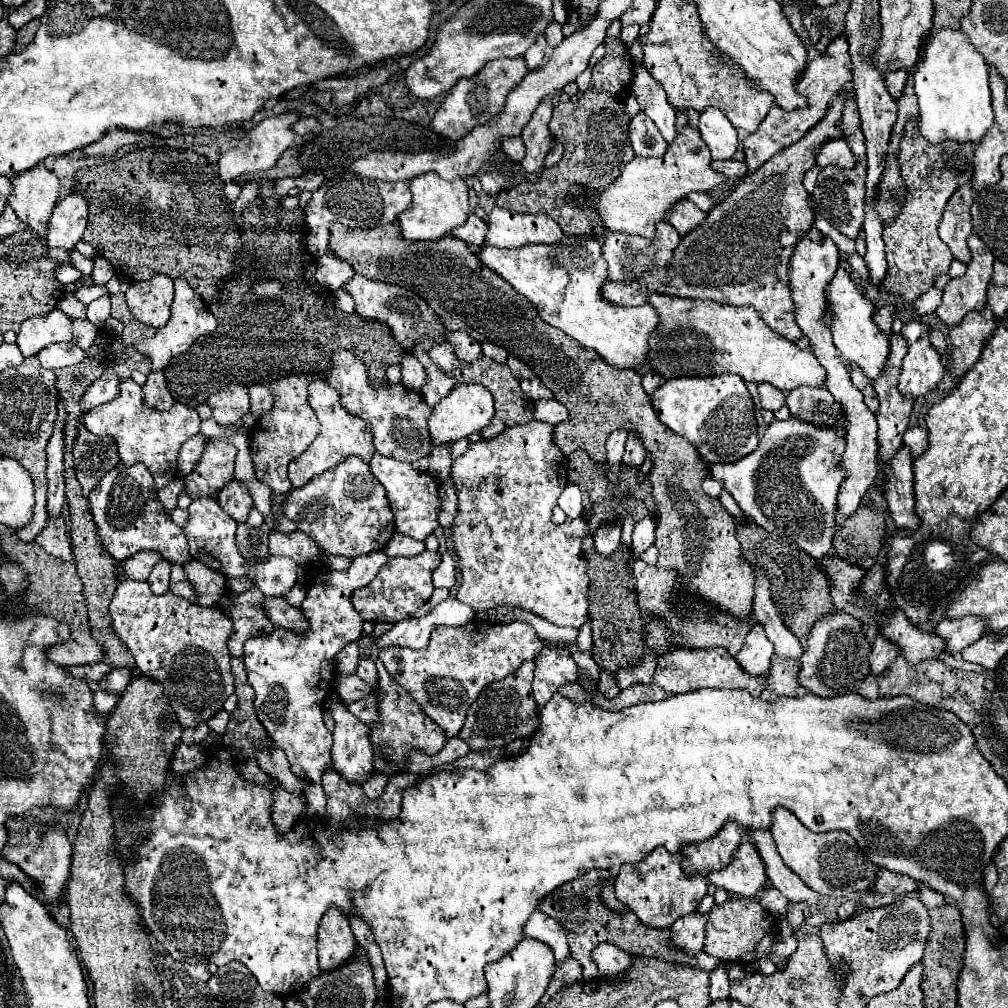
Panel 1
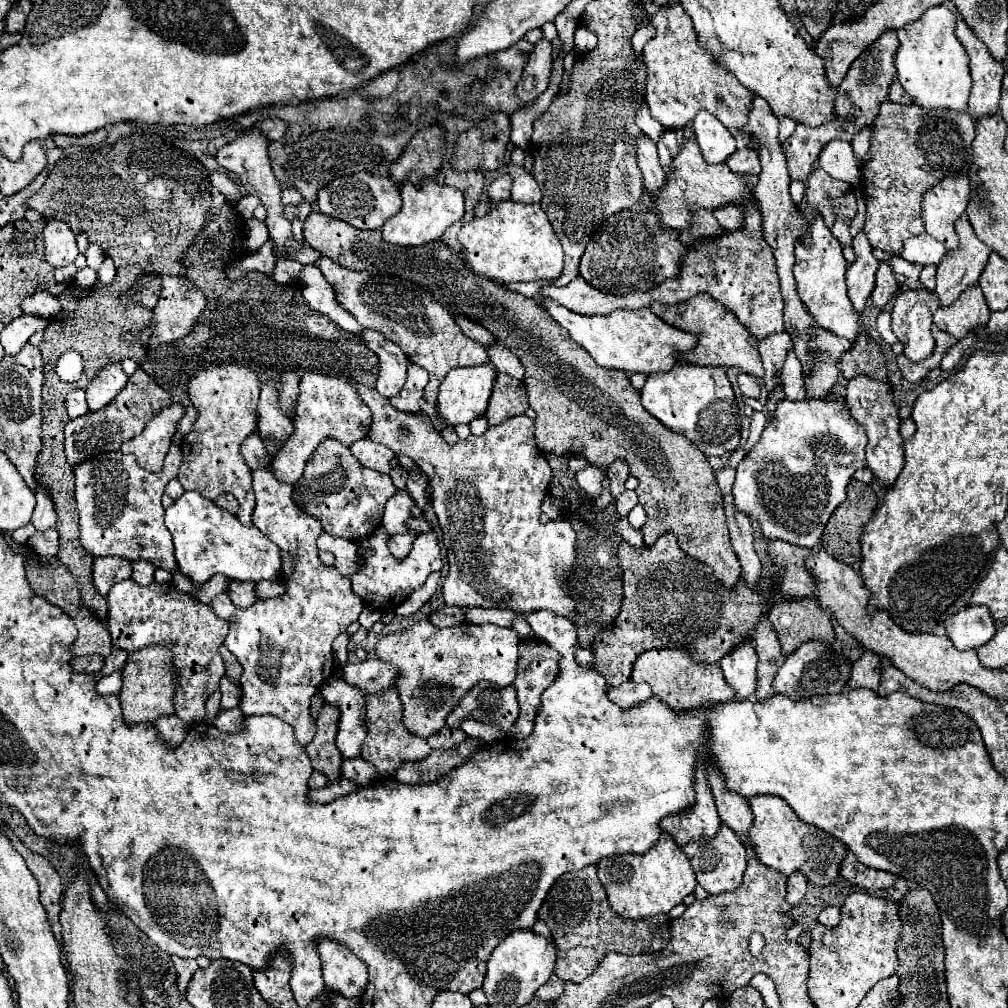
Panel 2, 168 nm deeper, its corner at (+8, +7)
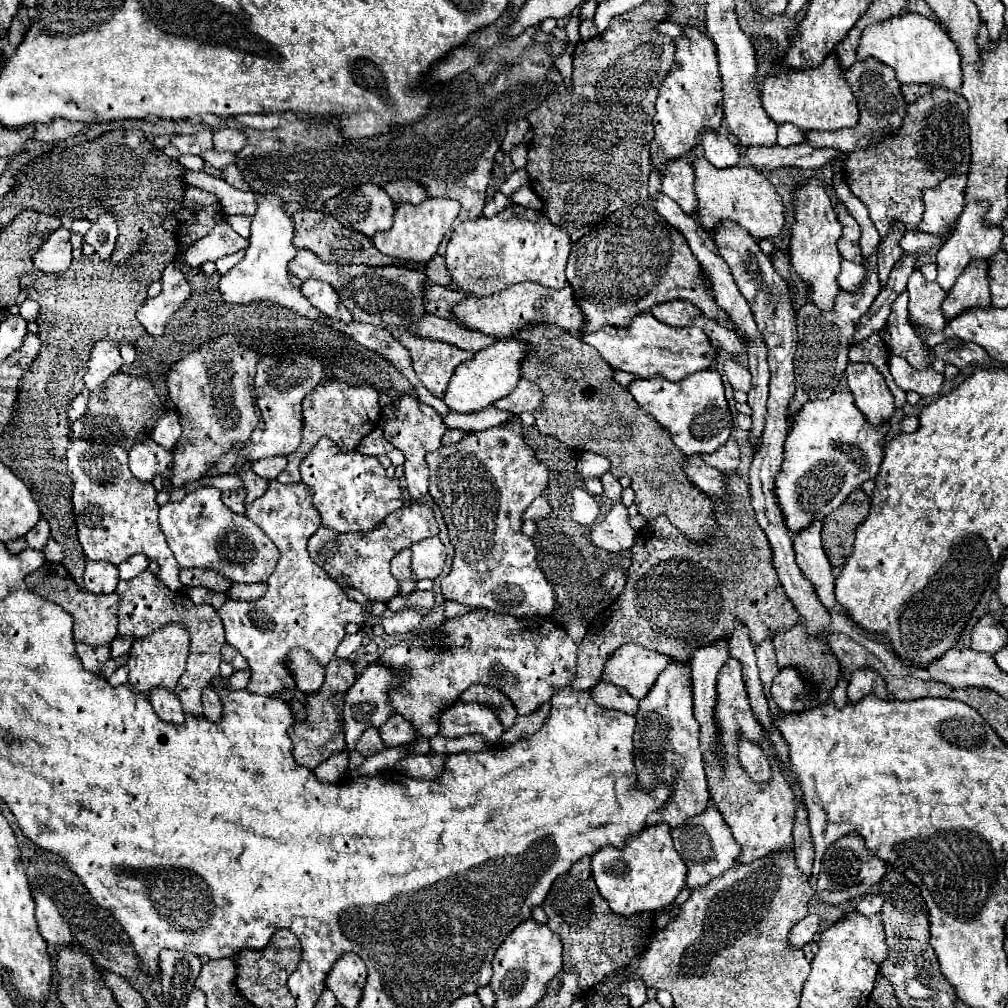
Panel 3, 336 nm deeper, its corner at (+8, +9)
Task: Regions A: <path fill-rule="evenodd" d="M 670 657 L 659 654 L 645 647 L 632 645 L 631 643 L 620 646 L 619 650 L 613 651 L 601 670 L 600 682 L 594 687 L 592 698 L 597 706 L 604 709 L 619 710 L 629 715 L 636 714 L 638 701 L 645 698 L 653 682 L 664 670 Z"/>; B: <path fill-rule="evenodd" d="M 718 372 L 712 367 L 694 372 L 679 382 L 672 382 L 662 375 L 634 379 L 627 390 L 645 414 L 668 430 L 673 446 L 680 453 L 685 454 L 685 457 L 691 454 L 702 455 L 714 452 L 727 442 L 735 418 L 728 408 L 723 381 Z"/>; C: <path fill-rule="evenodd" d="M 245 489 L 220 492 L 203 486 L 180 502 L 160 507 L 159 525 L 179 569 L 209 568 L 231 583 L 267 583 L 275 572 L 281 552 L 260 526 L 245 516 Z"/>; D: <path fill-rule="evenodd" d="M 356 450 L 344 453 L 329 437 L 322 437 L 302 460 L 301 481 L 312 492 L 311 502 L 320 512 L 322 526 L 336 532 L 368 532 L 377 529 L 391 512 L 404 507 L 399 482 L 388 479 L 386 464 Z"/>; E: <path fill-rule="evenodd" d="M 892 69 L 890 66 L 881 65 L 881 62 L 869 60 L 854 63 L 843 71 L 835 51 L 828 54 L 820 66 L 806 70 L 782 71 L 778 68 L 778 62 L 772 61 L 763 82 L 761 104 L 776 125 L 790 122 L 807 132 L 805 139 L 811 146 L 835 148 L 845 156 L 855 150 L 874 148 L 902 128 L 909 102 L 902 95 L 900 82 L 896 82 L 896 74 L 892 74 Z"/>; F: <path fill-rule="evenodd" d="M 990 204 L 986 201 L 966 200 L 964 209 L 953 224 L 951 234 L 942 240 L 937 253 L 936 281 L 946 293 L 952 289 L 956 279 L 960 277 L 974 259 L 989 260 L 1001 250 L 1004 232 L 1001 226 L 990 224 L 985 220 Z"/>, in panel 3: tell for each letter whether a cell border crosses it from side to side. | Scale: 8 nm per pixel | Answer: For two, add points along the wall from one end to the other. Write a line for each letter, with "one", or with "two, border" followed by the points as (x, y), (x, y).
A: two, border (600, 682), (617, 685), (638, 700)
B: one
C: two, border (222, 492), (220, 494), (221, 501), (229, 509), (244, 514)
D: one
E: two, border (843, 71), (845, 80), (856, 98), (859, 112), (857, 124), (832, 130), (806, 131)
F: one

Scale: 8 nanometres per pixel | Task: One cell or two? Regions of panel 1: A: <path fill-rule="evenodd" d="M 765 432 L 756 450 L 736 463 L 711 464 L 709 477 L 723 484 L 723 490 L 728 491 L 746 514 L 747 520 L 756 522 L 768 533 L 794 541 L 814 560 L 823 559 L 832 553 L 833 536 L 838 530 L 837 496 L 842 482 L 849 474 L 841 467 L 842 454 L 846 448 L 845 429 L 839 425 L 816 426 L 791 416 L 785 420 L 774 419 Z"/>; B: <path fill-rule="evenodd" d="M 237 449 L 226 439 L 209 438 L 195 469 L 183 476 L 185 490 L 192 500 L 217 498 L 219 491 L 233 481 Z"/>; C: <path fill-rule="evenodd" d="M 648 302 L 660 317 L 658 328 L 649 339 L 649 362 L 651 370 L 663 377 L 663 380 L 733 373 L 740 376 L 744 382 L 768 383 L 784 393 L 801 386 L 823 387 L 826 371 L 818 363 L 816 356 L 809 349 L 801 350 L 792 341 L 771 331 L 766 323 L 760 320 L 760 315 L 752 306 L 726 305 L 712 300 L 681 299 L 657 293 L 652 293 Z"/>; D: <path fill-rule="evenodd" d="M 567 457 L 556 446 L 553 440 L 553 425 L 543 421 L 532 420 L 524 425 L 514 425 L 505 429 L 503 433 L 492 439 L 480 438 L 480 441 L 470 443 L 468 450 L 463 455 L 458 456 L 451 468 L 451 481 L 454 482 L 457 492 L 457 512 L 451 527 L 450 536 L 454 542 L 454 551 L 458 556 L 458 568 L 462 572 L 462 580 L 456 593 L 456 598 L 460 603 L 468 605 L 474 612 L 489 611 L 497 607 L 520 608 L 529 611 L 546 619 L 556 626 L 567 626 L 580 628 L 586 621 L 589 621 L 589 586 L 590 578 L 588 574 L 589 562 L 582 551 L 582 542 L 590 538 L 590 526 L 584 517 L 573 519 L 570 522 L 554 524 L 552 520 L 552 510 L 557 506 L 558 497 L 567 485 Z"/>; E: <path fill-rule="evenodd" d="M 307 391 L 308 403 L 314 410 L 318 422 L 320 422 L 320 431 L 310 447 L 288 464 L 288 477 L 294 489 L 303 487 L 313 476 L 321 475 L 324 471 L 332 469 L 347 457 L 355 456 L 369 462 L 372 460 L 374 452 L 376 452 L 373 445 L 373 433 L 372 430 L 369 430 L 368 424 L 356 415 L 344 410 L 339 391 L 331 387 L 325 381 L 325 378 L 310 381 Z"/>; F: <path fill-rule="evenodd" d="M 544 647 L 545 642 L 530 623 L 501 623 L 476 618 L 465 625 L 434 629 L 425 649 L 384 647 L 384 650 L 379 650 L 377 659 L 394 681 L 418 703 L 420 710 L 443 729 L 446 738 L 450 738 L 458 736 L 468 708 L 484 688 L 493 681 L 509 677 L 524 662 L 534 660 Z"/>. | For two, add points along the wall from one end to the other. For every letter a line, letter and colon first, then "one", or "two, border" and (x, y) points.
A: one
B: one
C: one
D: one
E: one
F: one

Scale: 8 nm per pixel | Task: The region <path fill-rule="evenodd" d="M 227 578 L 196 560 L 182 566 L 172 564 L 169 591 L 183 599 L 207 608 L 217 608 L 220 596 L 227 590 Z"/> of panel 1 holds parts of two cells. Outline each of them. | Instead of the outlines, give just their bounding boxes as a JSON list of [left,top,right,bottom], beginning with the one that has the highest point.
[[183,560,227,608],[169,564,197,604]]

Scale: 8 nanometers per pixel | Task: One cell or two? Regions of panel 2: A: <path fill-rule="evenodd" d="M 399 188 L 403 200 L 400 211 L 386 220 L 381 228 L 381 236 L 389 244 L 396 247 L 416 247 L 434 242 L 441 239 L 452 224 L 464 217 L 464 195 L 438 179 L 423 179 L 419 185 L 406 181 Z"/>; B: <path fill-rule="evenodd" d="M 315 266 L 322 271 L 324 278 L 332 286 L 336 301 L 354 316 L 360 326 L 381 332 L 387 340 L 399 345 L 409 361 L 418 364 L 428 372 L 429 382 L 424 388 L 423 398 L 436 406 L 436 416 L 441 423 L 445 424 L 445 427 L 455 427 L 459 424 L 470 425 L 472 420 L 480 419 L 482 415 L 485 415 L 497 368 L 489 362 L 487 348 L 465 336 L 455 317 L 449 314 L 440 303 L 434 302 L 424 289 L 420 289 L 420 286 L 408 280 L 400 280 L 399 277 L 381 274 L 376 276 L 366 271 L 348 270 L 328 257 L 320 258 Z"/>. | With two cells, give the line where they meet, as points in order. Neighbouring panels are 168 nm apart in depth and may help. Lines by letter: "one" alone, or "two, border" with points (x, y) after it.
A: one
B: two, border (488, 361), (481, 365), (453, 367), (438, 386), (435, 404)

